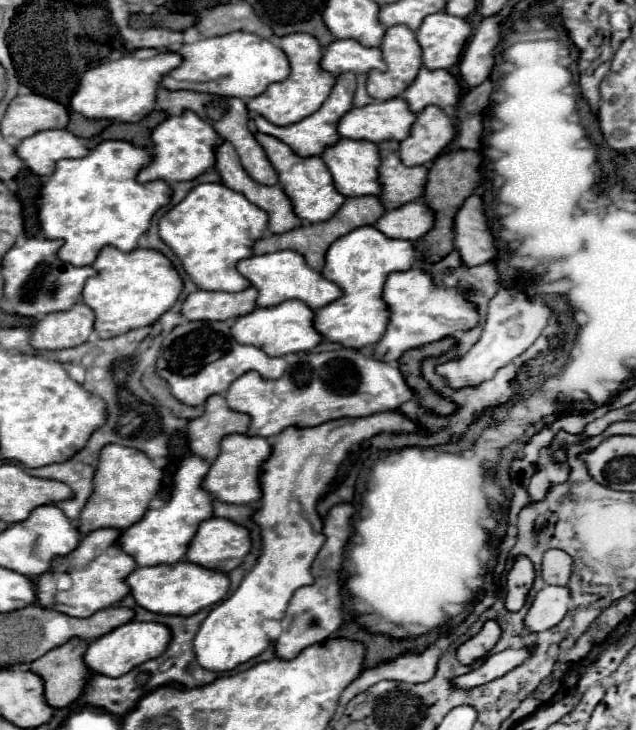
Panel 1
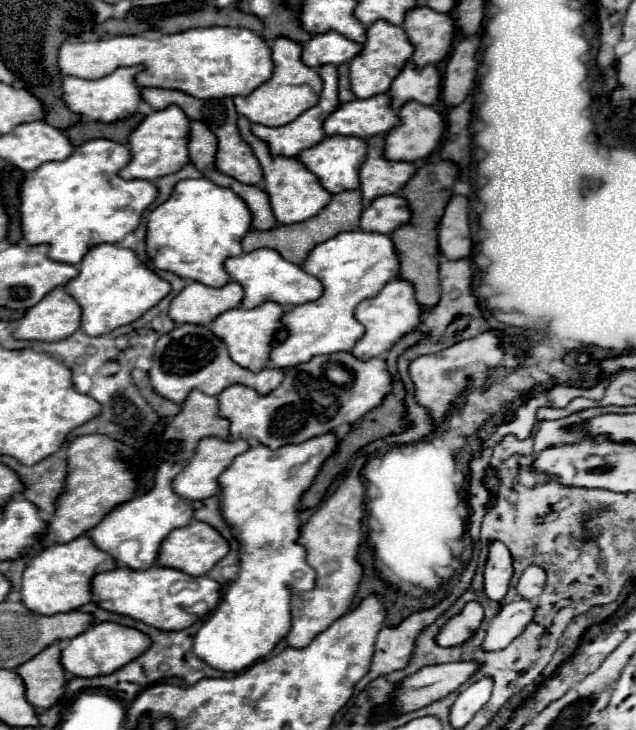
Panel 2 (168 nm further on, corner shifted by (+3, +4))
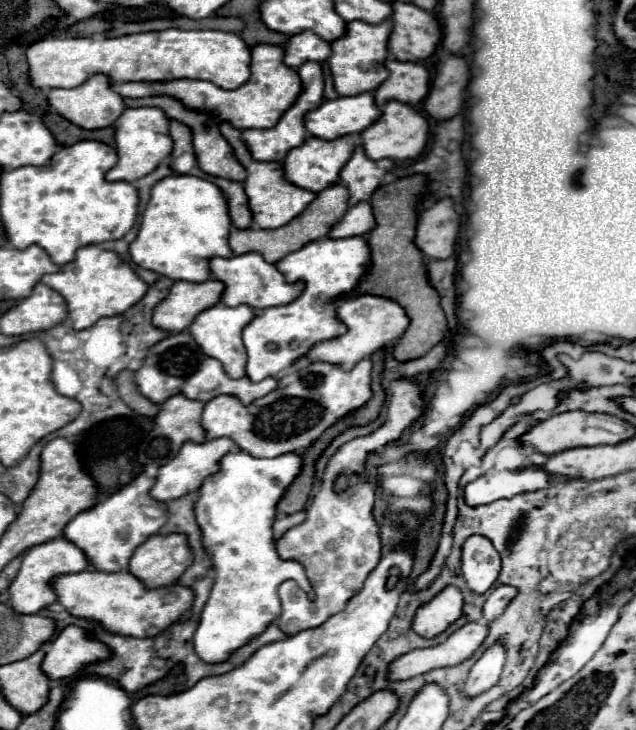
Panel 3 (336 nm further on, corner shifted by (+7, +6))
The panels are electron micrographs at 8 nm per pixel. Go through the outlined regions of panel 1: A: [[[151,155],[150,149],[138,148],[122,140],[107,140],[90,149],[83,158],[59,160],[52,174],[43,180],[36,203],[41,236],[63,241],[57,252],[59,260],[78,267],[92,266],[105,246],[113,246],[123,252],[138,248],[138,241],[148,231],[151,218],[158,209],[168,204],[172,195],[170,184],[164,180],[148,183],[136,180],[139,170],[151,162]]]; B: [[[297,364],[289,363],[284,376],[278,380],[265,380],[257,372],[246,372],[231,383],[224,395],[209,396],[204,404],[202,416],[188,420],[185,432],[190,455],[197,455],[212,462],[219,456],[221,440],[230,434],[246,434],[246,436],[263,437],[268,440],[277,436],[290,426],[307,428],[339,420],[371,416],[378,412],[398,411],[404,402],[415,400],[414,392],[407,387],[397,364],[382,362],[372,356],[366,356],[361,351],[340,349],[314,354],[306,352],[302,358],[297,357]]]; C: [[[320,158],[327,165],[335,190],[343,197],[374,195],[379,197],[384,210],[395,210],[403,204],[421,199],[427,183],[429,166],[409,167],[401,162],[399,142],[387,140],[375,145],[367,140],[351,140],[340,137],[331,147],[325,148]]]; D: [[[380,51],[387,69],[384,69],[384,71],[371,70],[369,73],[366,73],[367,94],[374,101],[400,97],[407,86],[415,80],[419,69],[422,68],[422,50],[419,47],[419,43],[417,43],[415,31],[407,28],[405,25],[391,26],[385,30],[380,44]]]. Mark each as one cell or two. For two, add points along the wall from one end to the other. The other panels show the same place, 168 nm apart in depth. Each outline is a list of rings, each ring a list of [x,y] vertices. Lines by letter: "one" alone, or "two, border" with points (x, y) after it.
A: one
B: two, border (224, 395), (226, 403), (232, 409), (244, 413), (249, 418), (246, 433)
C: two, border (378, 145), (379, 165), (376, 177), (380, 187), (378, 195)
D: one

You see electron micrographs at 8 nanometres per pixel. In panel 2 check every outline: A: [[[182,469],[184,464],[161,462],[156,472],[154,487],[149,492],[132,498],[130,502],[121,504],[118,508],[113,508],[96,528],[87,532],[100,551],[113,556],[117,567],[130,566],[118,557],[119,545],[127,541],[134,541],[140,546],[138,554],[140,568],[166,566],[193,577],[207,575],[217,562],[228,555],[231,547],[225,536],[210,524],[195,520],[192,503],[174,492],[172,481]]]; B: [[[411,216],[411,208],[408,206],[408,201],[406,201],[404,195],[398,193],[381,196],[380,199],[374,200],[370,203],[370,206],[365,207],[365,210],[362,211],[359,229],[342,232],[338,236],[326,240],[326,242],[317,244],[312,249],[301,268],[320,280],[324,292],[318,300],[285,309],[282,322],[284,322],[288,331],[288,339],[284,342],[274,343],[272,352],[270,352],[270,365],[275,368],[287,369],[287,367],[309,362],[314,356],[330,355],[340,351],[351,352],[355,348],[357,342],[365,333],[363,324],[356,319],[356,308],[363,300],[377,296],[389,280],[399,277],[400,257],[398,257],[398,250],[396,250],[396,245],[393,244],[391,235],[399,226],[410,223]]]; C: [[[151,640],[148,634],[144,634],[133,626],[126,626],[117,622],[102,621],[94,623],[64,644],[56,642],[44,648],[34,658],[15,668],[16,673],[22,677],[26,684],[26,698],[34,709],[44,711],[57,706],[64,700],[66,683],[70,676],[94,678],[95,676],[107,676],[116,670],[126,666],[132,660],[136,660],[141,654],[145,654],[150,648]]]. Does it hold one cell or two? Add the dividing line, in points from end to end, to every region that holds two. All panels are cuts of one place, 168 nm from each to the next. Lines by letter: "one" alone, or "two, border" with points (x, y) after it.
A: two, border (193, 518), (190, 523), (182, 527), (175, 527), (163, 539), (156, 560), (157, 564)
B: two, border (359, 229), (378, 231), (390, 235)
C: two, border (63, 644), (60, 661), (69, 676)

